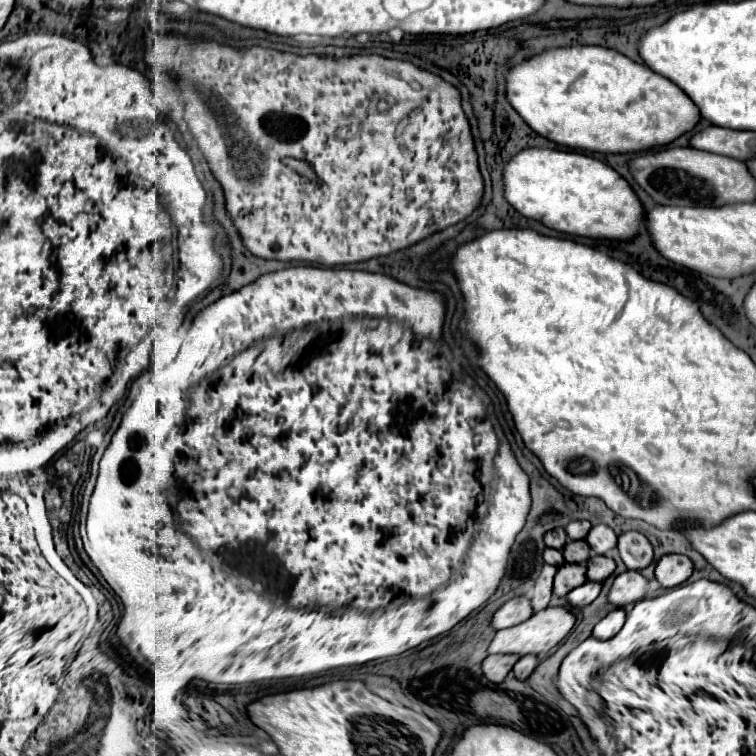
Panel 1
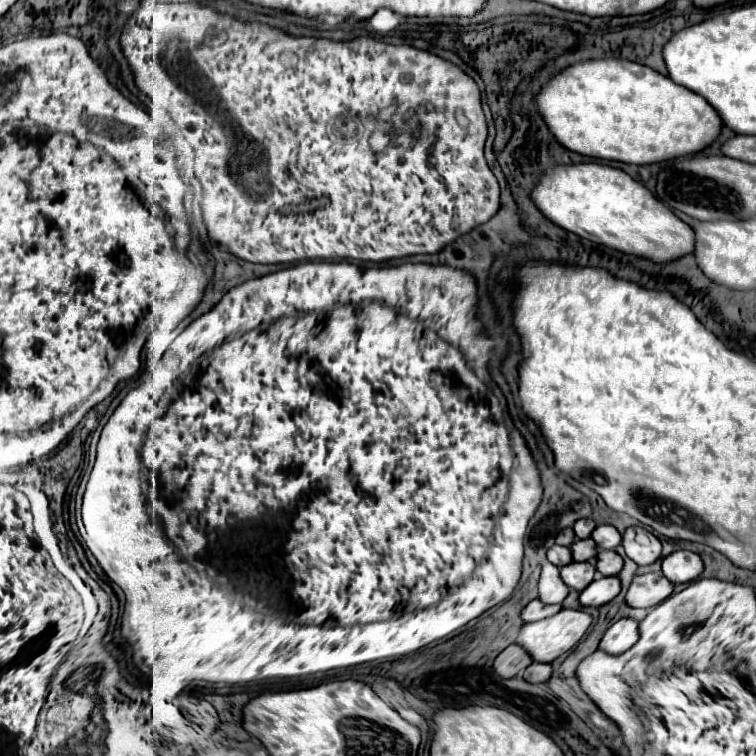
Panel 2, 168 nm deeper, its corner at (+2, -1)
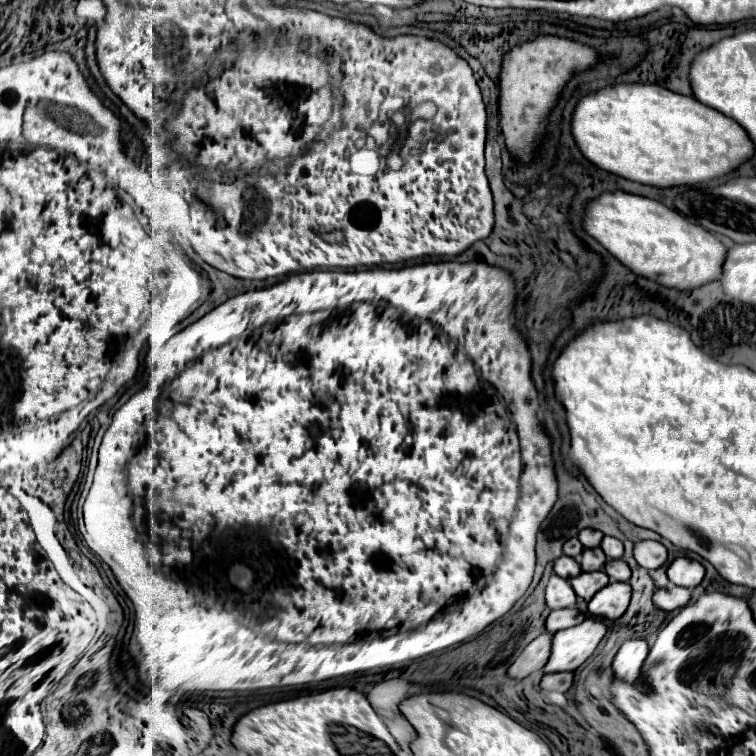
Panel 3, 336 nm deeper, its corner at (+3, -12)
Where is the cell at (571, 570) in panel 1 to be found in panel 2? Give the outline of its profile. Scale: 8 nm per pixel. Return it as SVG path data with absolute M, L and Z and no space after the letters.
M570 563L560 569L562 581L574 591L582 591L584 587L588 587L594 581L594 575L596 567L592 563Z

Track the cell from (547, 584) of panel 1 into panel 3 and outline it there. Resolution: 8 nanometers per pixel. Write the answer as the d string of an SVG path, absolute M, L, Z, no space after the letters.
M553 574L547 584L547 606L551 610L557 610L557 608L573 608L575 604L577 604L577 596L569 580Z

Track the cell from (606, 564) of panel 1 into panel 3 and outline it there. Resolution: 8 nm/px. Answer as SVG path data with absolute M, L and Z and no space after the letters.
M621 558L619 560L607 560L607 564L605 564L603 570L611 578L611 582L627 582L631 578L631 568Z

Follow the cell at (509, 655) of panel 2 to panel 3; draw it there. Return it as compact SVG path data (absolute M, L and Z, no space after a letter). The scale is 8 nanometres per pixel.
M543 632L541 636L537 636L523 652L521 656L511 664L509 668L509 676L513 678L525 678L537 670L541 670L547 660L549 660L549 652L551 652L551 632Z

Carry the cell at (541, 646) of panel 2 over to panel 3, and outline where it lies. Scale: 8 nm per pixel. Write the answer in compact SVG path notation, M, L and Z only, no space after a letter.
M587 616L585 622L567 630L559 630L553 636L553 652L543 670L547 674L577 670L583 662L591 658L591 654L603 640L605 632L607 626L597 616Z

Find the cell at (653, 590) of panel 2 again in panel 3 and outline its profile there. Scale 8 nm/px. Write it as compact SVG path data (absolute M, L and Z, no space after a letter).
M671 584L669 588L659 588L659 590L655 592L655 596L653 596L653 602L655 602L661 610L665 610L665 612L683 608L689 600L691 600L691 590L681 588L681 586L675 586L675 584Z

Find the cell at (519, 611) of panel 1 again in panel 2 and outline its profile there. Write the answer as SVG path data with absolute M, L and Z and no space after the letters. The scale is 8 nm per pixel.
M534 599L534 601L530 601L530 603L522 609L520 617L522 617L522 621L524 621L524 623L530 623L530 621L538 621L538 619L550 617L550 615L558 613L560 609L562 609L560 605L544 605L542 601Z

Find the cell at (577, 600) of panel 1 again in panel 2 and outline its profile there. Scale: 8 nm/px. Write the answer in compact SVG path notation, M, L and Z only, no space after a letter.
M596 577L584 591L580 591L580 603L584 607L600 607L614 599L620 591L618 577Z

